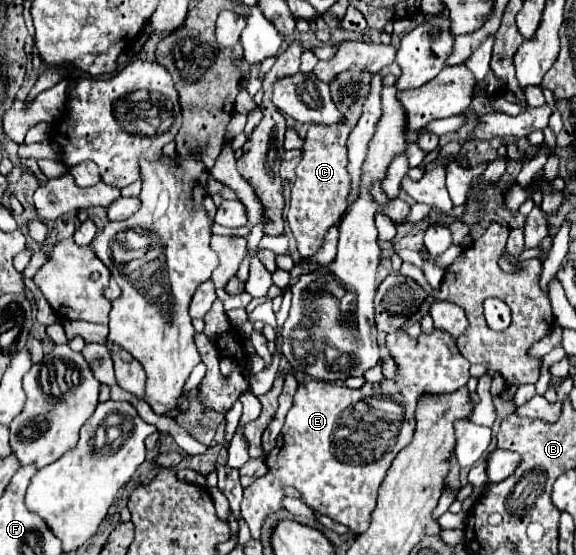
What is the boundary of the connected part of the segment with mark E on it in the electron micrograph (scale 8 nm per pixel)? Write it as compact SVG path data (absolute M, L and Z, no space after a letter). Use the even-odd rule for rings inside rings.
M403 329L387 335L387 349L397 363L399 381L383 381L379 385L363 385L363 389L353 391L345 385L327 385L321 381L307 381L299 385L293 407L285 417L285 425L281 431L281 447L273 449L271 455L265 459L269 473L257 479L251 487L245 489L241 501L241 517L247 521L253 539L259 539L263 519L281 509L281 499L285 497L281 487L291 485L301 491L303 501L317 509L319 513L331 517L337 523L347 525L353 533L363 533L371 523L371 513L377 503L377 487L381 487L381 479L385 479L385 471L389 471L389 463L393 463L395 455L411 441L415 431L415 405L417 397L423 393L453 393L469 381L469 363L457 351L455 341L443 333L433 329L431 335L419 337L413 341Z

